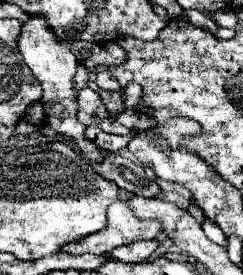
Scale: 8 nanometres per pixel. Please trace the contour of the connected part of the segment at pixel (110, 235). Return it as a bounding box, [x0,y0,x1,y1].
[63,199,163,255]

